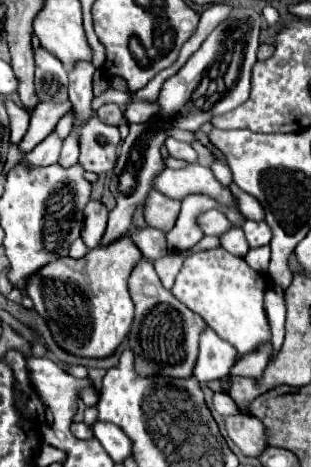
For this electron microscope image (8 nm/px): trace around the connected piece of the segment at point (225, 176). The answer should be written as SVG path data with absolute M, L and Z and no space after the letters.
M213 155L213 163L211 163L211 171L213 171L213 175L215 175L215 179L223 185L223 187L231 187L231 183L233 183L233 177L231 177L231 169L229 169L229 165L227 163L223 163L217 155Z

